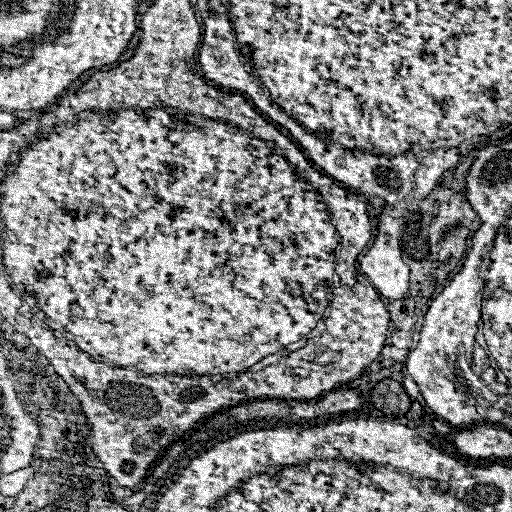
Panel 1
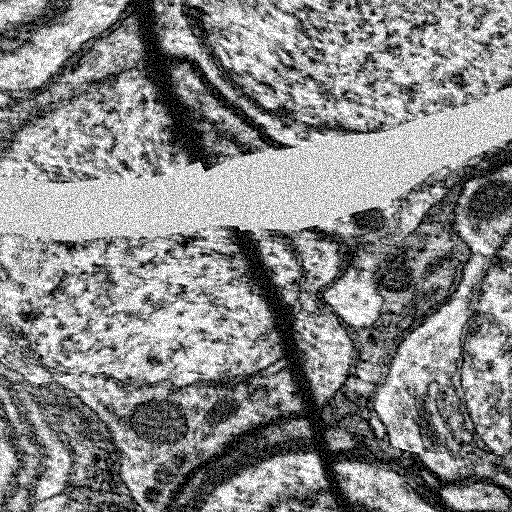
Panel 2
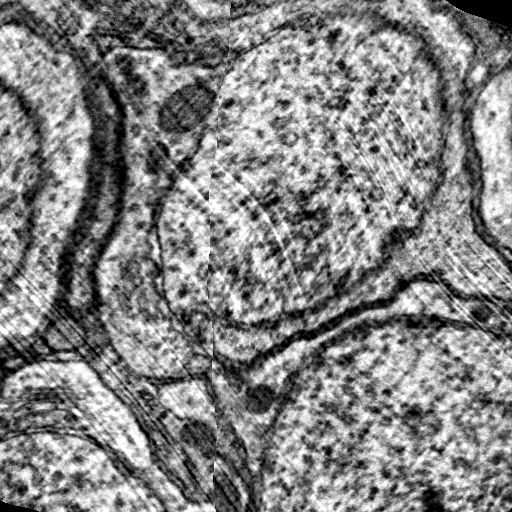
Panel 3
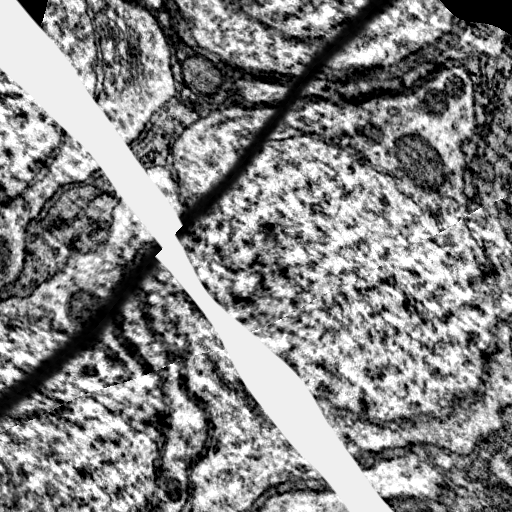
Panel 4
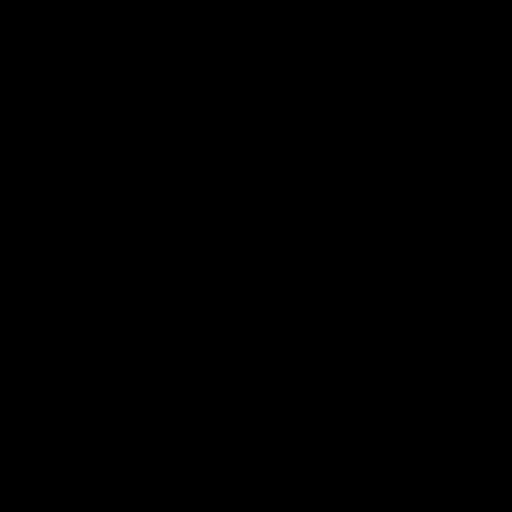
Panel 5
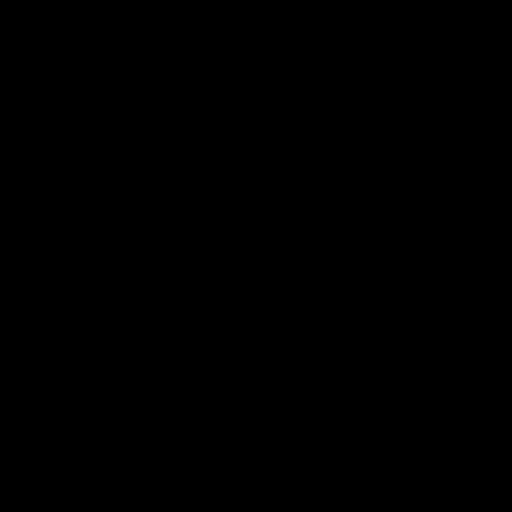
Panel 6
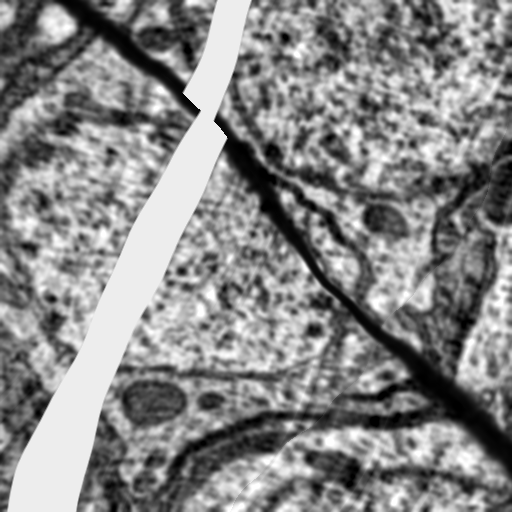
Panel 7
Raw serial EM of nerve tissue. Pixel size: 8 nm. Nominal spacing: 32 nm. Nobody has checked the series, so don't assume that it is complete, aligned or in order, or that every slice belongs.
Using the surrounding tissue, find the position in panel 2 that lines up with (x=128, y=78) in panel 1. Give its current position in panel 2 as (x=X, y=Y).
(x=130, y=33)

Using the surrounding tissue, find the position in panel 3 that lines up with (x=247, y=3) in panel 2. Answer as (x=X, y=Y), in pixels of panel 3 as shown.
(x=440, y=373)

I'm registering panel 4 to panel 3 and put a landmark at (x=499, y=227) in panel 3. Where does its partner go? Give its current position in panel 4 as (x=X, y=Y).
(x=274, y=510)

